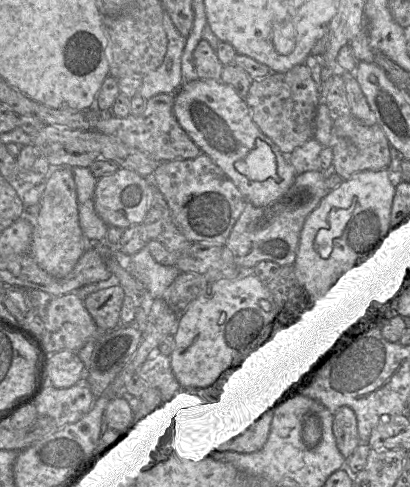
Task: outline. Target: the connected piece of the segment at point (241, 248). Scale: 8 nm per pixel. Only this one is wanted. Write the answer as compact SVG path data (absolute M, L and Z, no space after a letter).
M321 170L308 171L296 175L289 191L278 201L264 207L247 202L225 244L241 274L253 274L253 269L266 261L274 262L282 268L294 267L305 221L330 191L325 186Z

